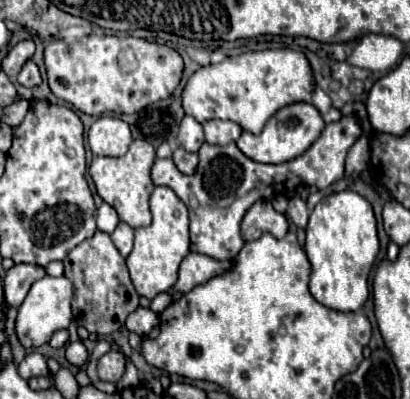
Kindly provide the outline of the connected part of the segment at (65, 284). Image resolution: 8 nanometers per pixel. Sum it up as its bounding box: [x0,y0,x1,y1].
[16,275,72,349]

